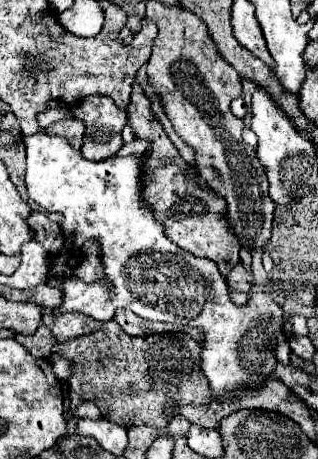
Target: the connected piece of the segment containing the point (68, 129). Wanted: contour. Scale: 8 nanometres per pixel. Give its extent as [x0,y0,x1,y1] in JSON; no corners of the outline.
[46,118,84,148]

